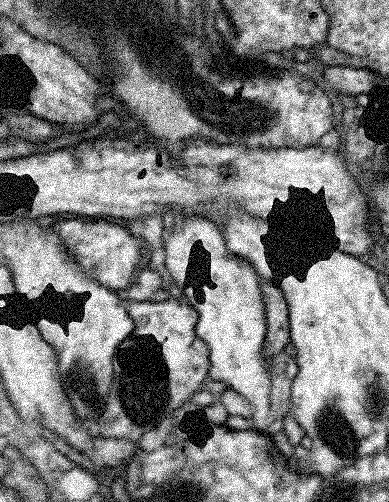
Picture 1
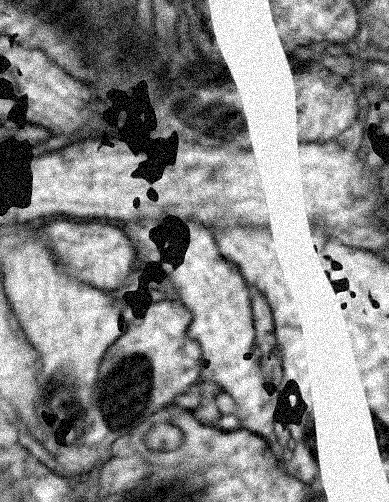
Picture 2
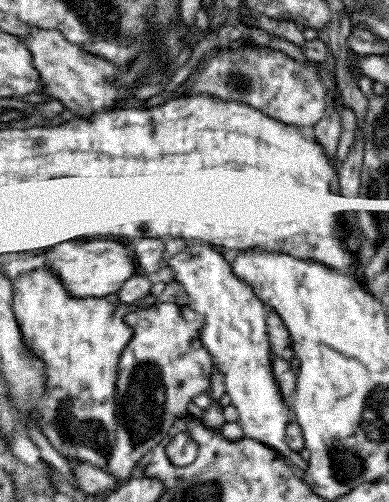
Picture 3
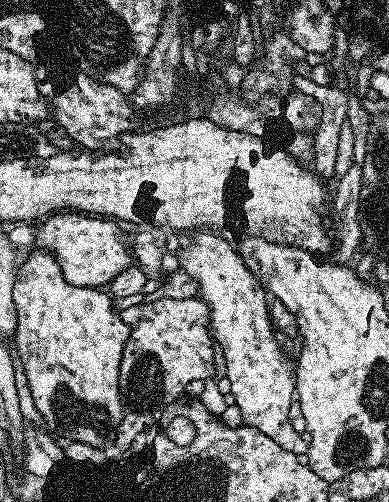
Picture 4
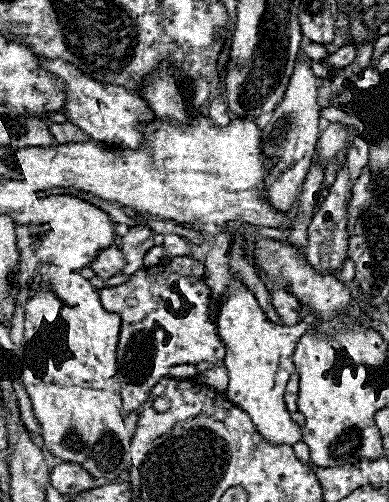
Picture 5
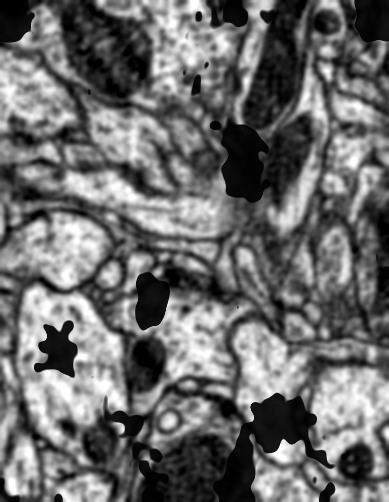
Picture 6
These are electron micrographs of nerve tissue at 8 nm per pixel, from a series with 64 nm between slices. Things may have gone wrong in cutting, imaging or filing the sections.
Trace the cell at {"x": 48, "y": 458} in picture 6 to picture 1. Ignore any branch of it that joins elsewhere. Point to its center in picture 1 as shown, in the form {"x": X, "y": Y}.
{"x": 109, "y": 451}

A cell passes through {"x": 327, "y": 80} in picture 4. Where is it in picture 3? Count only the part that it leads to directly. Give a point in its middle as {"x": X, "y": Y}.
{"x": 316, "y": 51}

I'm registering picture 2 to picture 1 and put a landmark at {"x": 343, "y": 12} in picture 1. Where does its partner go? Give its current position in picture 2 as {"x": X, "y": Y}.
{"x": 373, "y": 5}

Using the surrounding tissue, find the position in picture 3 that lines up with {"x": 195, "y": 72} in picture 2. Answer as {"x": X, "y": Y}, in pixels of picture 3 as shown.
{"x": 220, "y": 33}

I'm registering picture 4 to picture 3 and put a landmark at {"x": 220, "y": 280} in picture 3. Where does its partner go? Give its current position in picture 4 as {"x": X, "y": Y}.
{"x": 220, "y": 264}

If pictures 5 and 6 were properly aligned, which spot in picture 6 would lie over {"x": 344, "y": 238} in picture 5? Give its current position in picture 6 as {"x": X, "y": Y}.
{"x": 351, "y": 253}

